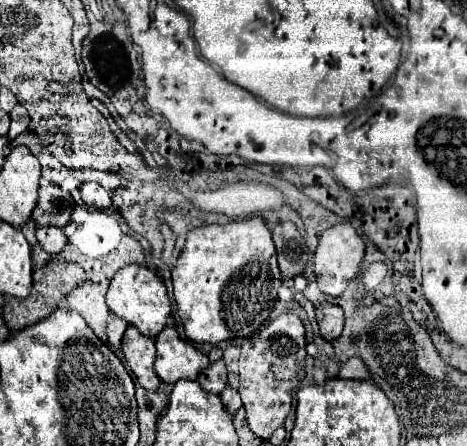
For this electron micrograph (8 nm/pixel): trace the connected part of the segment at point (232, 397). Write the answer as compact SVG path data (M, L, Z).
M229 385L223 389L223 393L221 393L219 397L221 397L221 401L223 401L225 409L227 409L231 415L235 415L235 413L237 413L237 409L241 407L241 397L239 397L237 389L233 389L233 387L229 387Z

